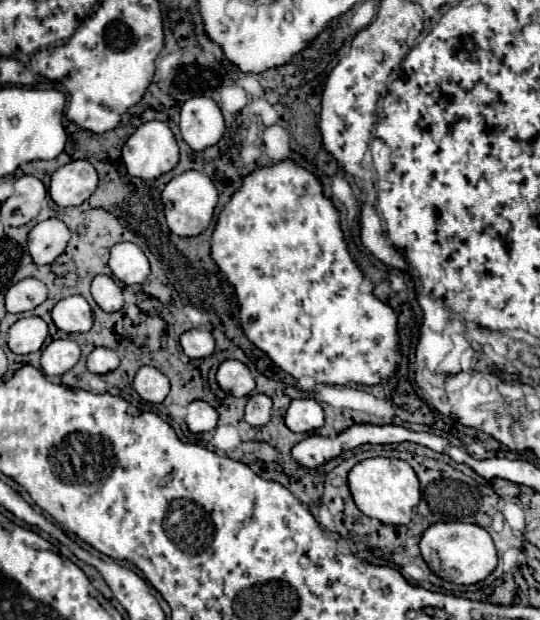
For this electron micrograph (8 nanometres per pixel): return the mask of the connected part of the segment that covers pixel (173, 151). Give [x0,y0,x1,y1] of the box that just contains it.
[122,120,178,180]

